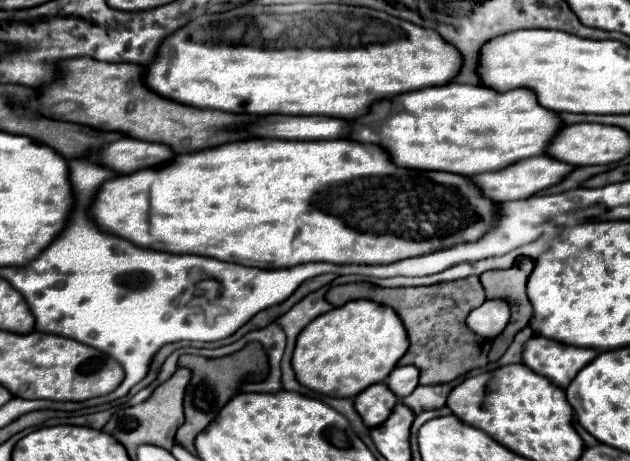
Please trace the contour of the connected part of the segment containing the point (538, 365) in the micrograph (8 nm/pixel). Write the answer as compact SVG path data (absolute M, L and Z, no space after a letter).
M534 335L524 343L522 363L534 373L548 377L560 389L566 389L576 373L586 367L596 355L596 349L572 347L554 339Z

